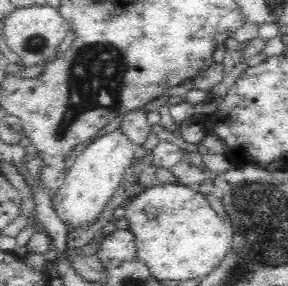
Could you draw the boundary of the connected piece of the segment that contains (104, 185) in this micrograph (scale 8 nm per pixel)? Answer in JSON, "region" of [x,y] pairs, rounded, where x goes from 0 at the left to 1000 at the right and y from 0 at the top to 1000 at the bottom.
{"region":[[[410,448],[337,476],[295,521],[274,528],[181,699],[205,766],[222,769],[240,801],[323,780],[368,727],[368,710],[406,664],[406,650],[431,640],[438,594],[465,570],[465,524],[469,510],[451,483]]]}

